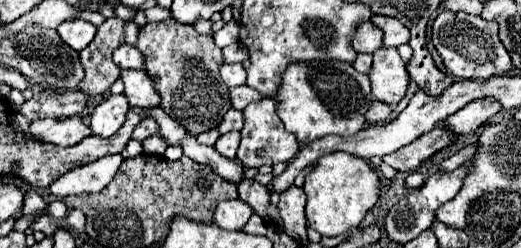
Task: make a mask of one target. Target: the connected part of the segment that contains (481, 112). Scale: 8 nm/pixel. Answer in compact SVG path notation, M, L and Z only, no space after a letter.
M475 100L475 102L467 104L463 110L459 110L457 114L451 114L451 118L443 120L441 126L445 130L453 132L453 136L463 136L463 134L475 132L483 122L487 122L497 112L501 112L499 102L495 102L495 100Z

